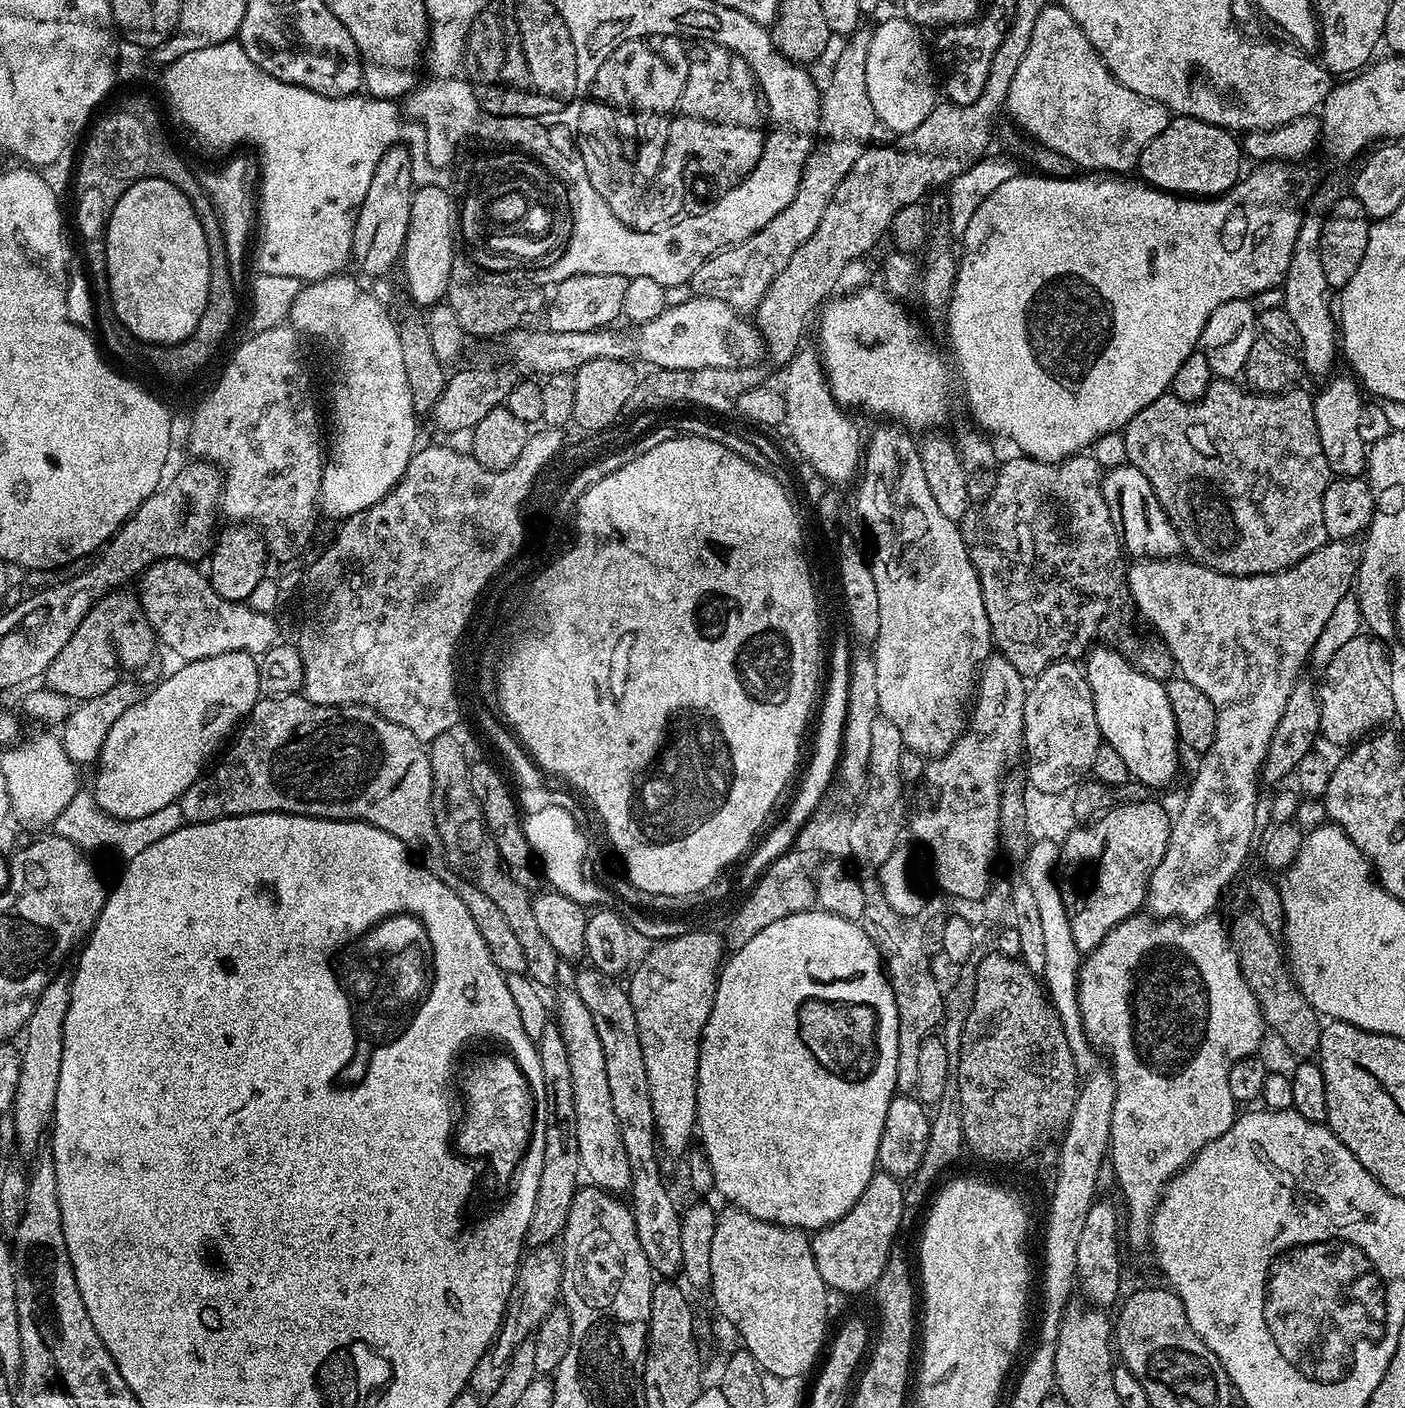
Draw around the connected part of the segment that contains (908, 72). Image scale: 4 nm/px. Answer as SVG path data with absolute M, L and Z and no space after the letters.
M900 14L882 21L871 31L870 50L866 54L866 92L870 94L877 121L895 134L922 126L938 102L938 76L936 80L932 73L934 60L928 57L928 48L920 32L917 25Z

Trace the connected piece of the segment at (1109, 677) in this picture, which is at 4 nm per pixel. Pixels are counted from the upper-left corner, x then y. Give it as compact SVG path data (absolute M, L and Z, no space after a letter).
M1100 647L1087 653L1086 673L1103 743L1118 750L1133 781L1148 788L1164 788L1175 778L1182 753L1167 687L1135 667L1123 651Z

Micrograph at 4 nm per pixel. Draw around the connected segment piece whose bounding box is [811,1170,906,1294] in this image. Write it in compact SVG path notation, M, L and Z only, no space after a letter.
M877 1170L866 1190L862 1190L862 1198L854 1202L852 1209L838 1222L819 1229L811 1237L814 1262L827 1288L847 1294L875 1289L888 1256L897 1243L900 1223L906 1216L904 1190L905 1185L897 1177Z

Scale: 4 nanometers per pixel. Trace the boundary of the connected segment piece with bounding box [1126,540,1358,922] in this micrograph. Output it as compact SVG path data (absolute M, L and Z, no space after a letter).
M1329 540L1327 544L1314 550L1314 554L1306 554L1294 566L1290 566L1281 572L1271 572L1270 574L1258 574L1257 576L1231 576L1222 574L1218 570L1208 568L1204 564L1197 564L1191 558L1140 558L1129 563L1126 568L1126 583L1128 585L1128 596L1136 603L1136 608L1156 627L1155 635L1163 640L1170 650L1175 667L1179 675L1185 680L1194 682L1210 702L1214 702L1214 714L1216 715L1216 733L1214 734L1214 746L1206 750L1199 757L1200 765L1196 768L1196 777L1192 780L1192 785L1188 788L1188 797L1184 800L1184 805L1180 808L1180 813L1175 813L1172 821L1172 833L1170 842L1166 846L1166 854L1162 854L1162 862L1154 870L1154 874L1148 879L1148 894L1146 897L1146 908L1153 917L1175 918L1185 922L1202 920L1213 911L1212 908L1220 900L1220 895L1224 892L1224 887L1235 878L1240 872L1240 867L1244 864L1244 859L1248 856L1248 851L1254 848L1252 835L1254 834L1254 812L1258 803L1256 796L1256 784L1261 779L1261 768L1267 756L1267 750L1272 740L1275 738L1275 731L1278 730L1279 720L1286 710L1287 699L1290 698L1291 691L1294 690L1297 680L1301 679L1304 663L1309 663L1312 655L1312 648L1318 642L1318 634L1322 634L1322 629L1326 627L1326 622L1330 622L1330 614L1334 614L1338 602L1353 591L1356 582L1356 569L1358 567L1358 552L1352 549L1353 545L1347 540Z

